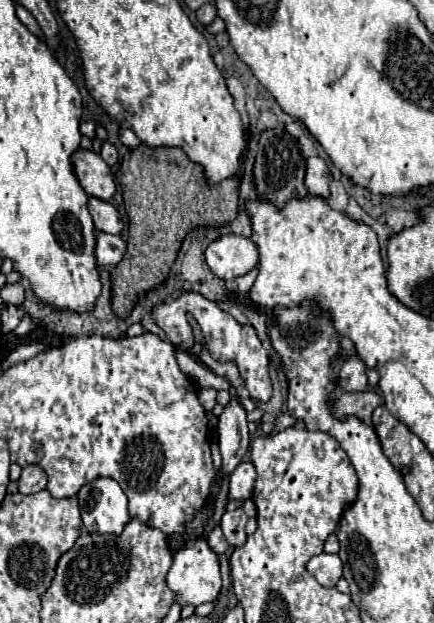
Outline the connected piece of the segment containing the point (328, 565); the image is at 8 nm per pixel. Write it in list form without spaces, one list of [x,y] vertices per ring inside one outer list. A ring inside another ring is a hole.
[[[321,553],[313,557],[307,563],[307,571],[323,585],[323,587],[335,587],[337,581],[343,577],[343,563],[339,555],[329,555]]]

